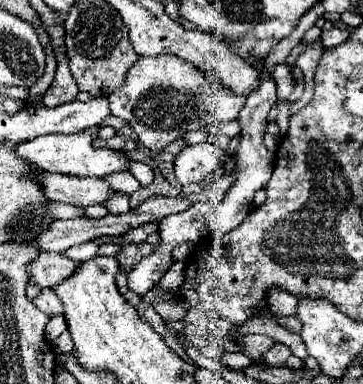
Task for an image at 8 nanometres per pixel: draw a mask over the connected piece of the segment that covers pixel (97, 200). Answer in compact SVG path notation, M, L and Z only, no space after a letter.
M42 172L32 178L36 178L44 186L50 200L82 208L104 204L116 192L104 178L70 178L50 172Z

